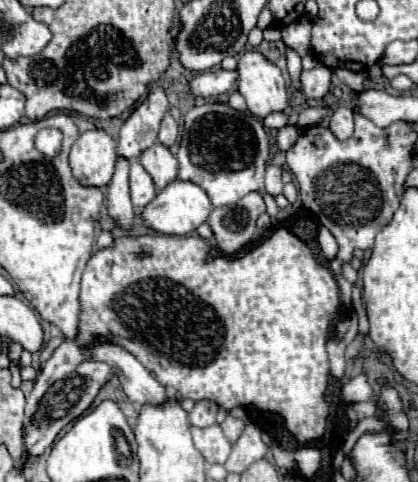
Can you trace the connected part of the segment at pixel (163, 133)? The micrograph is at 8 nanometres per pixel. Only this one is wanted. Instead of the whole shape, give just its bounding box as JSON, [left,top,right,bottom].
[158,113,178,147]

